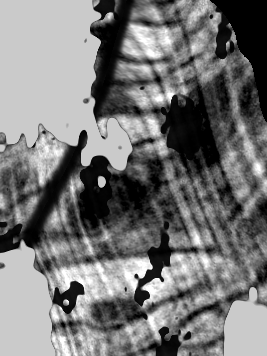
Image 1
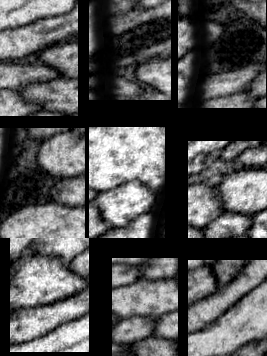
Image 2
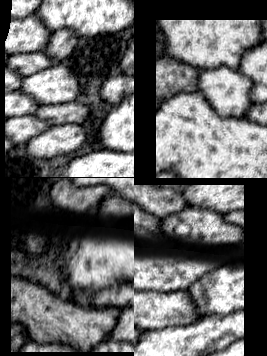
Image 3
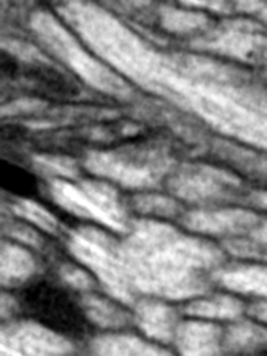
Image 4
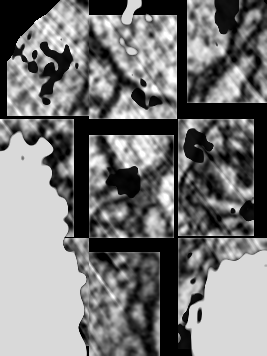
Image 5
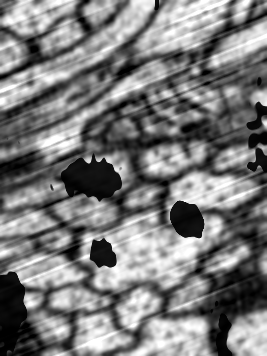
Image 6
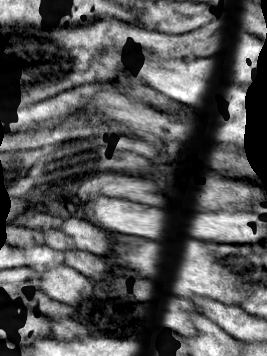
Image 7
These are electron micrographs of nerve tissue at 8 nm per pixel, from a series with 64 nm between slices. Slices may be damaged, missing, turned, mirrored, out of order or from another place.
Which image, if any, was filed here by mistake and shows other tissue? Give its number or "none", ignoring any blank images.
5

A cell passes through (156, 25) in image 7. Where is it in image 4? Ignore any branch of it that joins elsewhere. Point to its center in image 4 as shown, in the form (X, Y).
(174, 21)

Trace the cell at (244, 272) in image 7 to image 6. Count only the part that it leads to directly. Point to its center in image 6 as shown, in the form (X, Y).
(138, 250)

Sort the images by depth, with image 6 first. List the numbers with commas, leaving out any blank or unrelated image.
6, 2, 4, 3, 1, 7

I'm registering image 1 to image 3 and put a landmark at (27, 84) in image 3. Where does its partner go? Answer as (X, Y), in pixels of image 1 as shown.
(188, 27)

